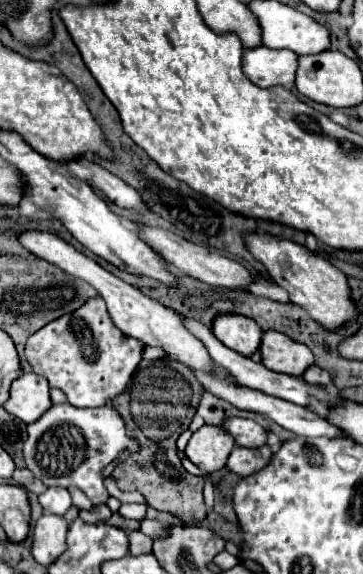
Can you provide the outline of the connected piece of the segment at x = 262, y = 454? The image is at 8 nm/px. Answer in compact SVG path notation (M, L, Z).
M263 445L259 449L233 449L231 457L227 459L227 467L241 475L241 477L249 477L261 469L265 469L269 465L269 459L273 457L269 445Z

